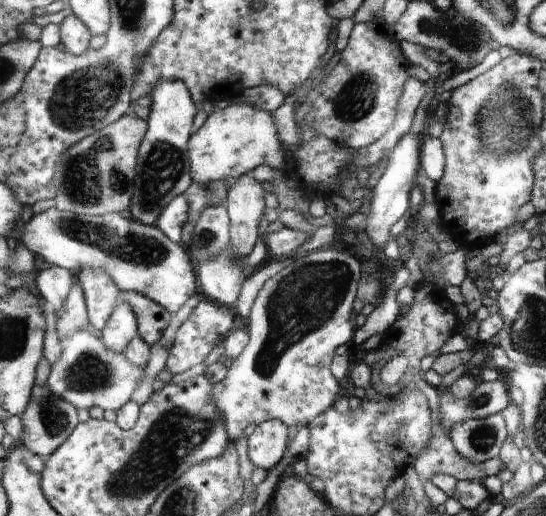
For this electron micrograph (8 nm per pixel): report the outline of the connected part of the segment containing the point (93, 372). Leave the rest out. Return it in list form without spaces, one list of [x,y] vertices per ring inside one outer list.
[[[94,330],[79,331],[61,342],[61,355],[51,365],[49,377],[45,383],[55,395],[65,401],[71,401],[79,409],[111,409],[117,411],[131,399],[137,381],[143,371],[127,361],[124,353],[111,351],[103,345],[103,341]]]

